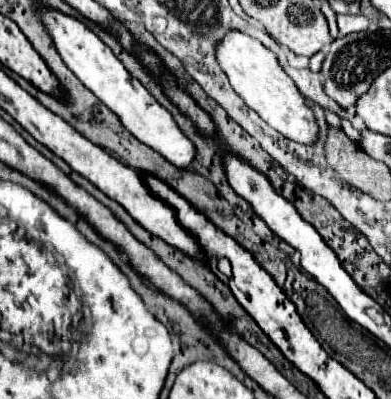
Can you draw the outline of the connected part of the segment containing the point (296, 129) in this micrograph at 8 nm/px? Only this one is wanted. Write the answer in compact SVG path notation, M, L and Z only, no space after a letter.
M226 31L224 39L220 39L220 43L216 45L216 59L226 73L232 89L244 99L250 109L254 109L262 117L262 121L296 143L310 145L316 141L318 127L314 121L314 113L308 107L306 97L302 97L294 81L282 69L274 51L266 49L258 39L242 31Z

